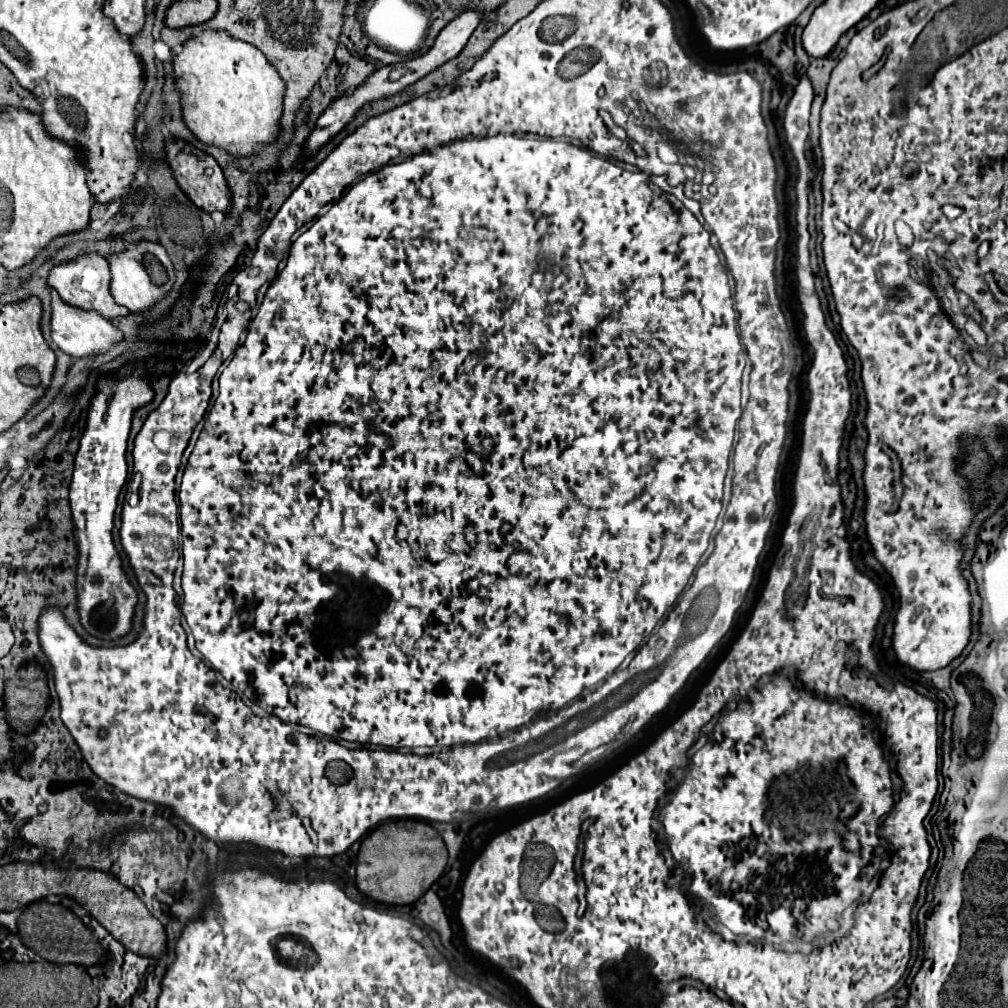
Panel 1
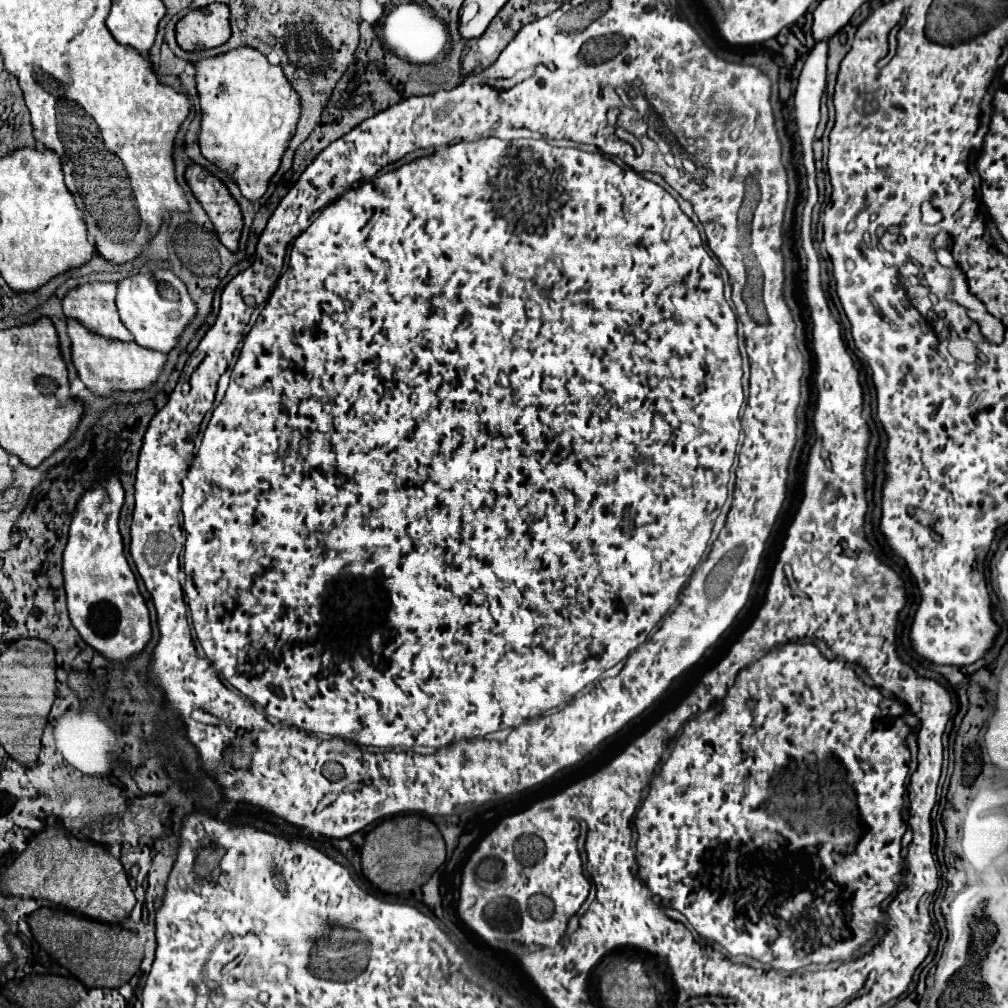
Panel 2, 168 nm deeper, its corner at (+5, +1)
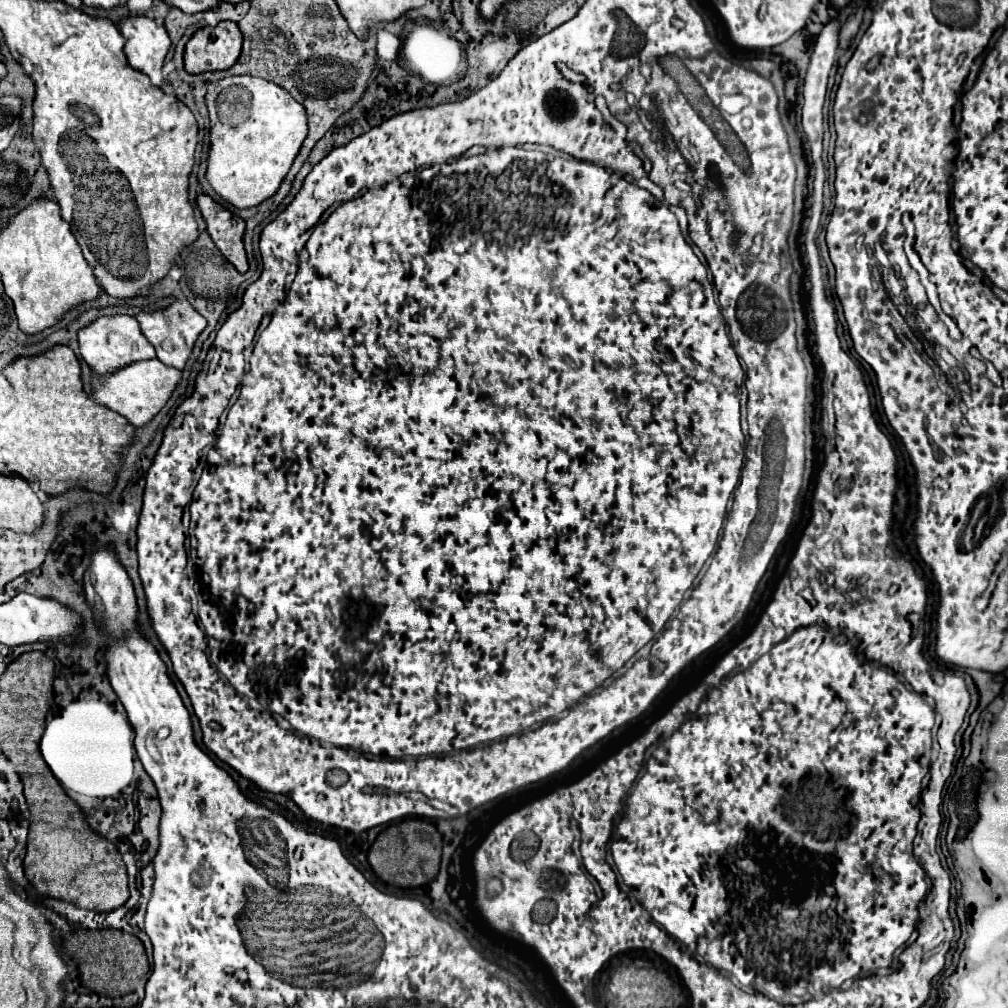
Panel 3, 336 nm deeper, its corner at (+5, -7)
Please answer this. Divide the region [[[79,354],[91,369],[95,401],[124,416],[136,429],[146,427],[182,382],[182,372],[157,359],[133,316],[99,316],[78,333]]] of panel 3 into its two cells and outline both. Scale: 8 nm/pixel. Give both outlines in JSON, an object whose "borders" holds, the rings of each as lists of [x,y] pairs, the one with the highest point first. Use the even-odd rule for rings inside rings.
{"borders":[[[[115,314],[115,316],[99,316],[87,327],[78,333],[79,354],[86,361],[88,367],[105,379],[106,376],[113,375],[126,366],[140,362],[157,359],[152,344],[149,344],[144,334],[142,334],[139,322],[133,316],[125,314]]],[[[158,359],[142,360],[120,369],[113,375],[106,376],[105,379],[99,378],[91,371],[91,382],[95,401],[124,416],[132,427],[139,429],[152,422],[164,408],[178,384],[182,382],[182,372],[177,368],[166,366]]]]}

